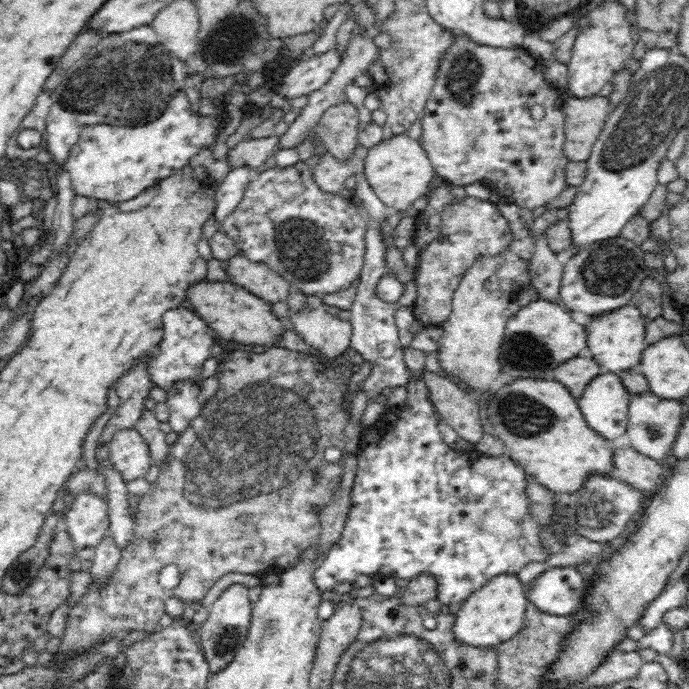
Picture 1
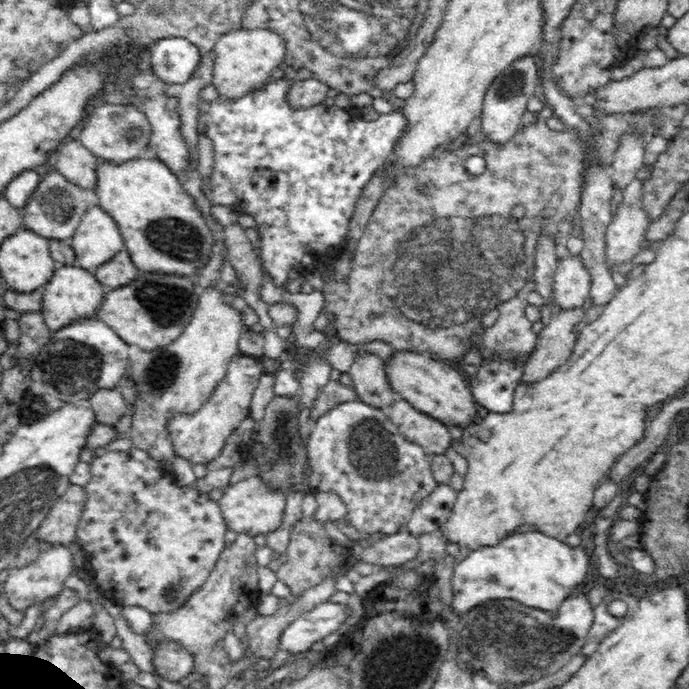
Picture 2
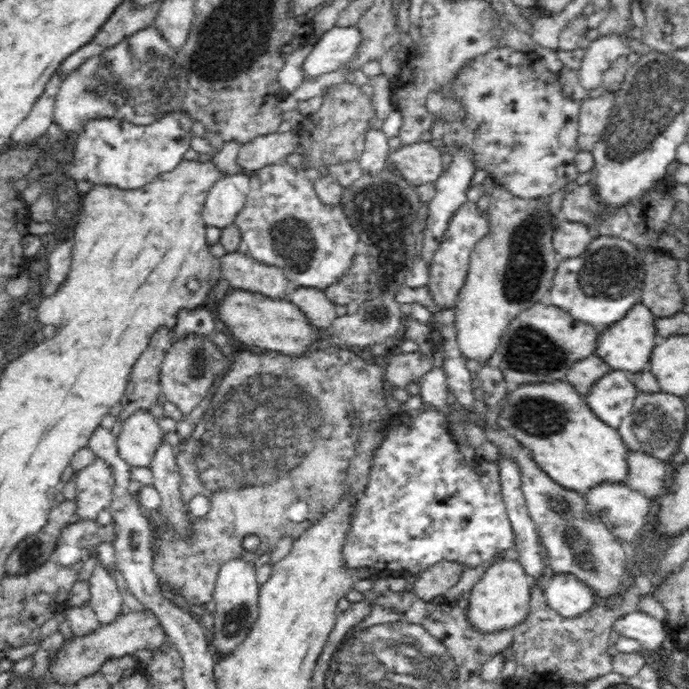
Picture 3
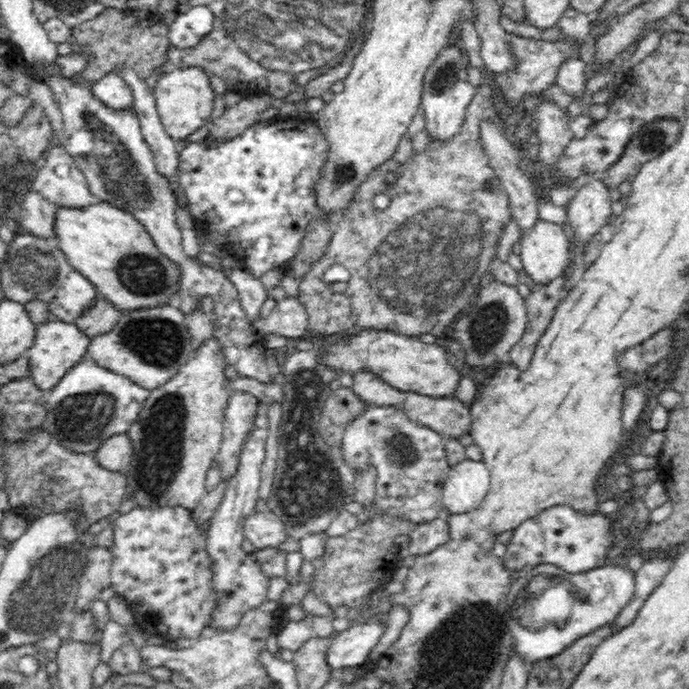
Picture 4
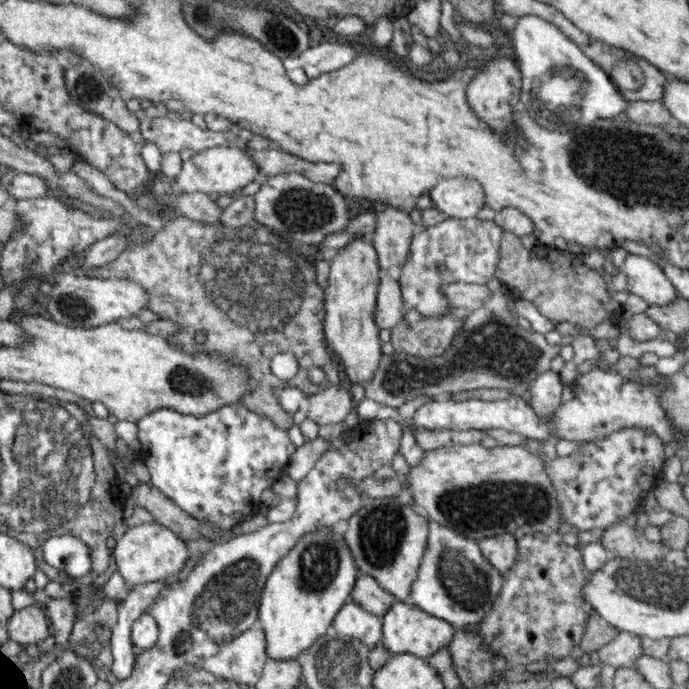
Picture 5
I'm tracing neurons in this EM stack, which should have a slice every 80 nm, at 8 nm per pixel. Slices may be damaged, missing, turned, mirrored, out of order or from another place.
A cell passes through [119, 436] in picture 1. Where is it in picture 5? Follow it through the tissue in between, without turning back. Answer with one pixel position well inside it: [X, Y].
[222, 171]

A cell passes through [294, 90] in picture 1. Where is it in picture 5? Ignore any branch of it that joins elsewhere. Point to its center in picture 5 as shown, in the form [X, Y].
[645, 279]

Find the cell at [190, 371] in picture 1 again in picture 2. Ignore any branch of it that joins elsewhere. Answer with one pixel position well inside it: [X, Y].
[494, 383]

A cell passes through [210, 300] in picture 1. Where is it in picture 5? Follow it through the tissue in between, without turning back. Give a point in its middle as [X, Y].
[350, 324]

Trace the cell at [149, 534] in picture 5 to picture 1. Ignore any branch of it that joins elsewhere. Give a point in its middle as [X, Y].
[494, 614]

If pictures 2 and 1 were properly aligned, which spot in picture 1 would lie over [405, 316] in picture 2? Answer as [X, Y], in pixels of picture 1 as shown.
[291, 384]

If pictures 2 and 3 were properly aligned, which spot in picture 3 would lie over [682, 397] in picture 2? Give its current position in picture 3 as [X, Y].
[3, 357]

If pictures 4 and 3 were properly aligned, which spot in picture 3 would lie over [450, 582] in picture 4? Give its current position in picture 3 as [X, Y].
[242, 106]

